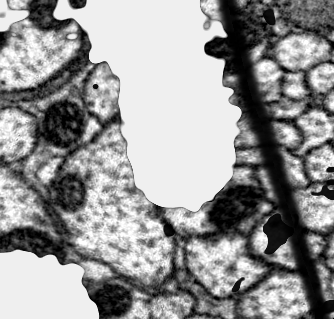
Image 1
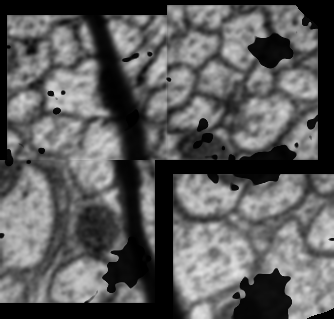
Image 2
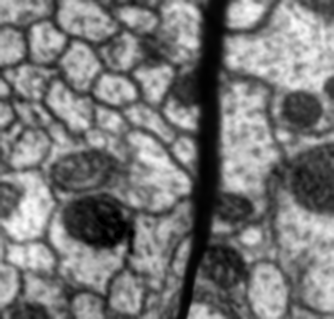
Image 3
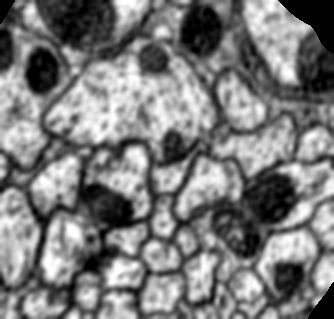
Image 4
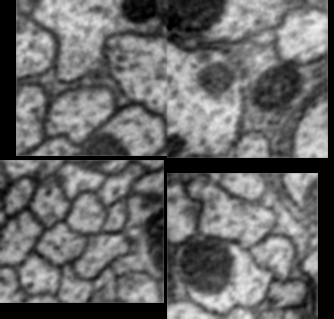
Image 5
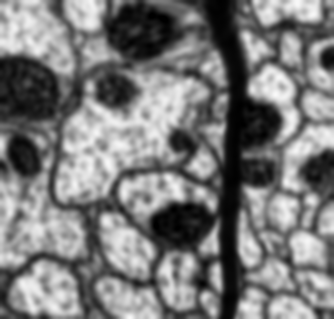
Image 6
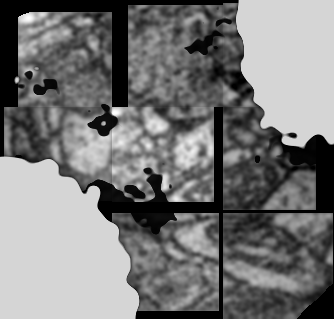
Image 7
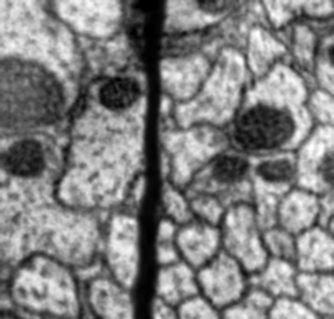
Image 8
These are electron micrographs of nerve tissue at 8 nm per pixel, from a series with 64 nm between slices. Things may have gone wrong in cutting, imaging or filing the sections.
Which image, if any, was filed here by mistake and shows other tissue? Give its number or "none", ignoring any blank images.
7

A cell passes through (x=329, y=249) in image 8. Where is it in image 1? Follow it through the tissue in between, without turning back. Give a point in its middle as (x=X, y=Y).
(x=323, y=79)

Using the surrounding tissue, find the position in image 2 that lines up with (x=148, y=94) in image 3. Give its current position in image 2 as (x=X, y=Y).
(x=176, y=115)

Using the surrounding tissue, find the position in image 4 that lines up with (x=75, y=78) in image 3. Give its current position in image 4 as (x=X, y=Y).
(x=175, y=287)

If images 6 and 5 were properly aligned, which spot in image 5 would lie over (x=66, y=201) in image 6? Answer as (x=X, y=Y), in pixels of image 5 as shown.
(x=111, y=54)

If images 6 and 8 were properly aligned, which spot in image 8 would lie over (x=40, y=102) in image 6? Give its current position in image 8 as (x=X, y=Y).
(x=47, y=107)

